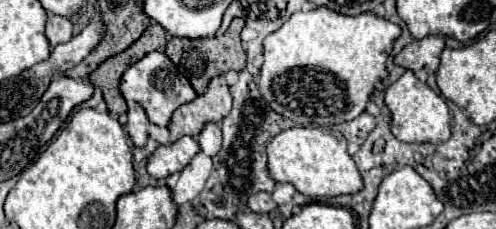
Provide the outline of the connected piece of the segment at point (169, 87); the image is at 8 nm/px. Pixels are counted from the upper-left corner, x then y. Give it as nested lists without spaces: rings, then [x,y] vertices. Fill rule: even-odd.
[[[150,52],[142,60],[138,60],[136,64],[132,64],[122,74],[120,92],[122,92],[122,96],[126,100],[138,102],[146,110],[148,120],[152,124],[158,124],[158,126],[166,126],[170,122],[172,112],[178,106],[182,106],[186,102],[192,102],[196,98],[196,92],[190,86],[190,82],[178,72],[178,68],[174,68],[174,64],[170,62],[170,58],[166,54],[162,54],[162,52]]]

